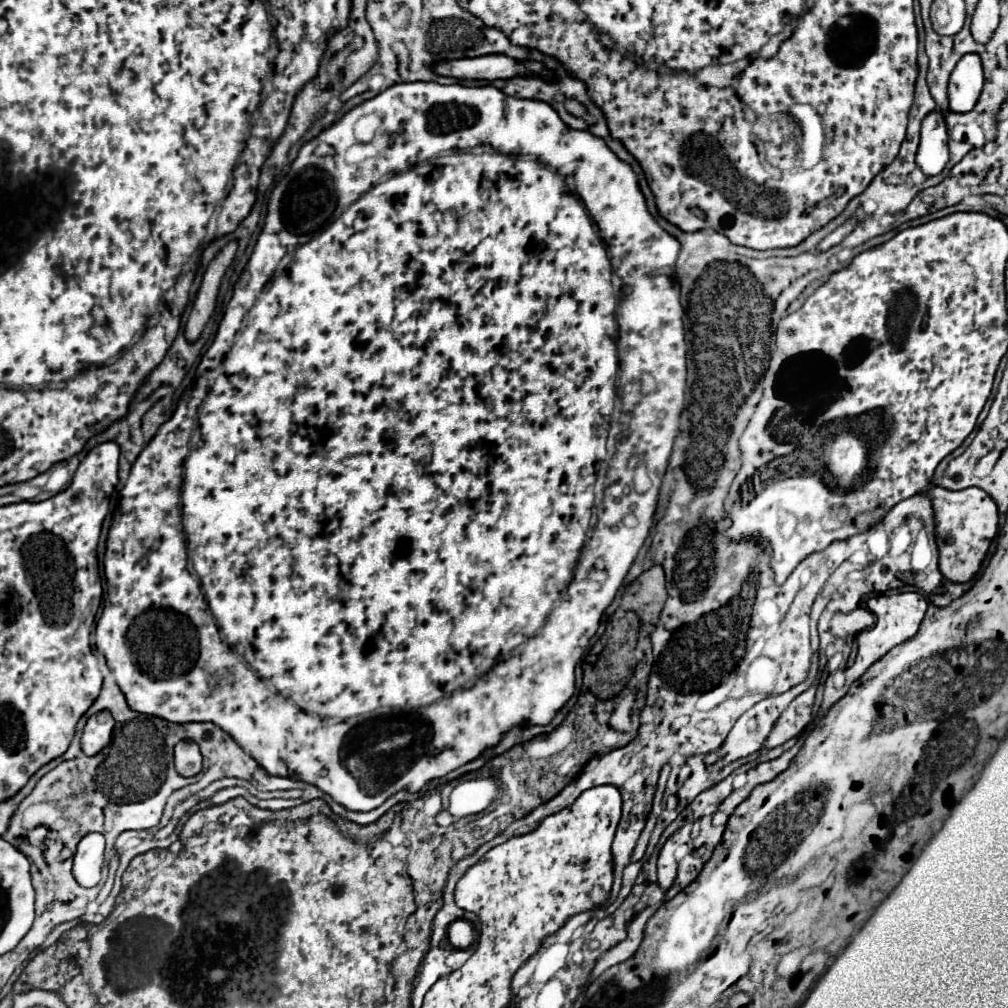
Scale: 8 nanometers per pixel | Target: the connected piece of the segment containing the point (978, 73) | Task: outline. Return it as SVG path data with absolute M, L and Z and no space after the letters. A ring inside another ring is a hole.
M969 53L959 59L957 67L949 79L949 111L967 113L977 103L977 97L983 89L983 69L981 59L975 53Z

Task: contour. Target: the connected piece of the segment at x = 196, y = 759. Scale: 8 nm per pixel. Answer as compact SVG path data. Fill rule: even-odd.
M179 741L175 745L175 769L183 777L195 777L201 773L201 751L193 741Z

